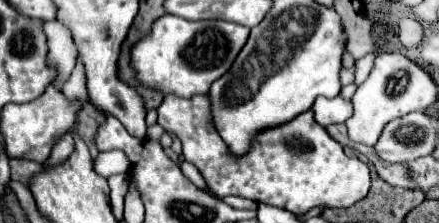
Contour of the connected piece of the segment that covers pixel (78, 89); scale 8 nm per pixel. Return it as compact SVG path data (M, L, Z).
M77 59L77 65L75 65L75 69L73 69L73 73L71 73L71 77L69 77L69 81L63 85L63 91L65 91L65 95L69 97L73 97L73 99L81 99L83 101L83 105L87 103L87 89L85 89L85 71L83 71L83 63L79 63L79 59Z

